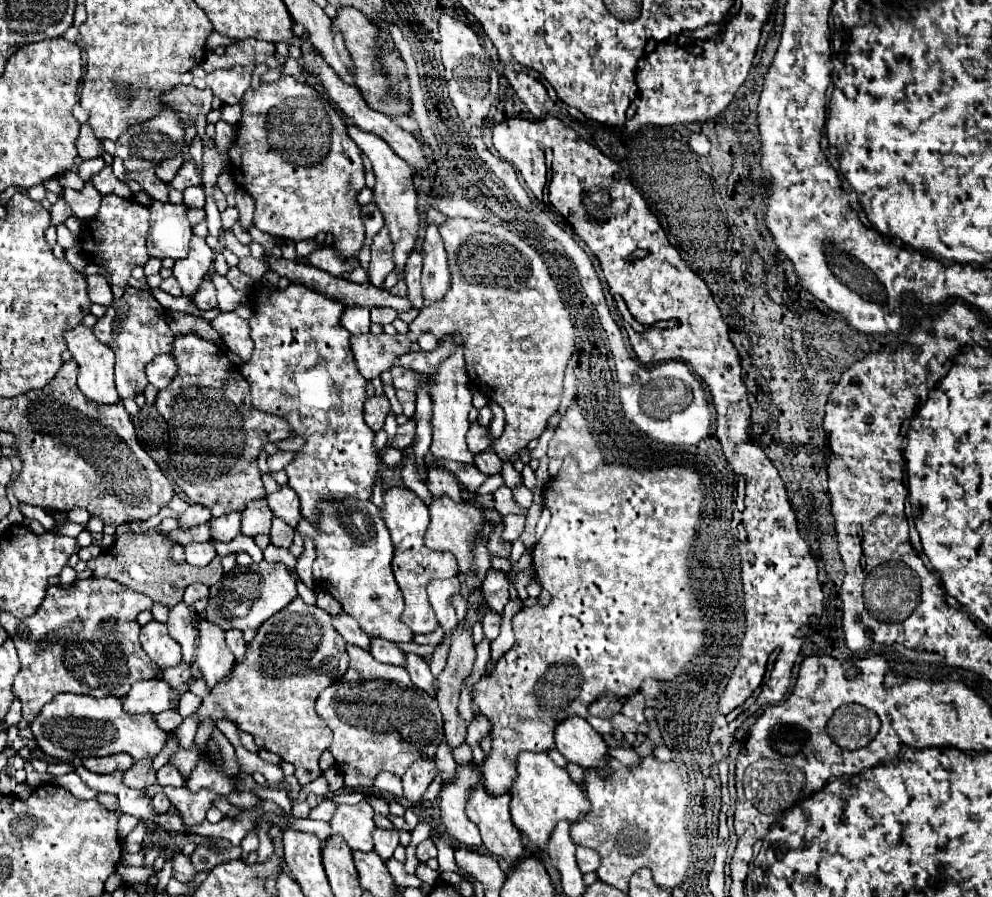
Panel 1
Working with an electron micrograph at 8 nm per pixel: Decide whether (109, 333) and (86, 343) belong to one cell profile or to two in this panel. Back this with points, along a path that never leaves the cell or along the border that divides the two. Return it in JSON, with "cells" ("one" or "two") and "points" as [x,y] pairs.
{"cells":"two","points":[[92,329],[94,336],[102,344],[106,344],[106,346],[109,346],[114,351],[116,390],[118,390],[121,400]]}

